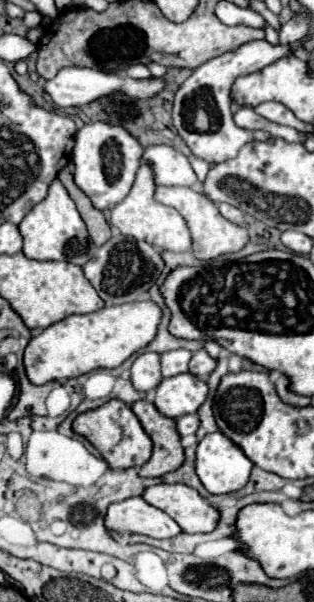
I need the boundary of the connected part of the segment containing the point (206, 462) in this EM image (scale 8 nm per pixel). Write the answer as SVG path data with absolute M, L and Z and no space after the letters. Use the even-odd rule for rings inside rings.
M213 432L199 442L195 468L211 494L229 494L249 482L253 462L223 432Z

